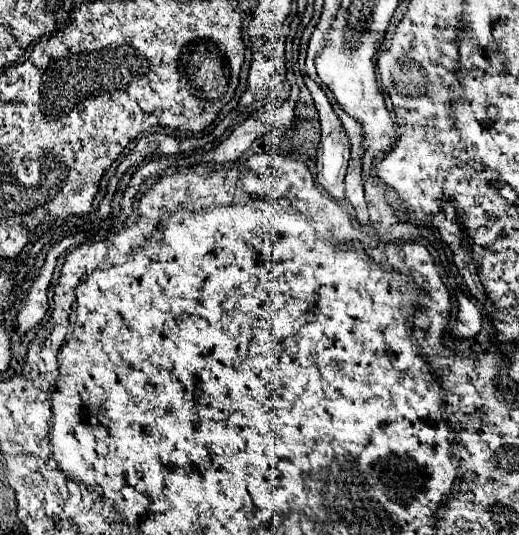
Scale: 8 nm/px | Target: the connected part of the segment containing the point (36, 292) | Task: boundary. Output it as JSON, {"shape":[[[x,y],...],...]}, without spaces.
{"shape":[[[71,233],[69,237],[57,241],[45,255],[45,263],[39,271],[39,275],[35,277],[35,281],[31,283],[31,287],[27,289],[25,297],[21,299],[21,307],[17,309],[17,323],[19,323],[19,333],[27,333],[31,327],[35,327],[43,315],[47,313],[49,309],[49,303],[47,303],[47,291],[49,291],[49,285],[51,285],[51,279],[53,279],[53,271],[55,271],[55,263],[57,263],[57,257],[77,245],[85,243],[85,233]]]}

